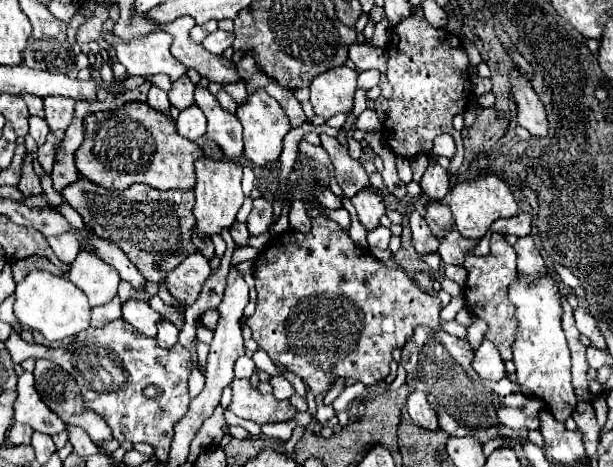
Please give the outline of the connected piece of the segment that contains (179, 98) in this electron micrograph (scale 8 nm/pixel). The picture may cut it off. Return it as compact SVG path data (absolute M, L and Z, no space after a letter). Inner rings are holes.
M184 75L180 77L178 81L172 83L172 89L168 91L168 97L170 97L170 103L172 107L176 109L186 109L194 103L194 83Z

